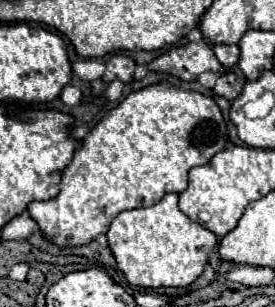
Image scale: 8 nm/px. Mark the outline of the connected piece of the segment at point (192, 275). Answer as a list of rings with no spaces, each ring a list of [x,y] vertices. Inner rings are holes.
[[[165,194],[149,208],[125,210],[113,218],[107,232],[109,248],[131,286],[181,288],[193,284],[203,274],[207,258],[217,244],[217,236],[185,216],[179,210],[177,200],[177,194]]]

